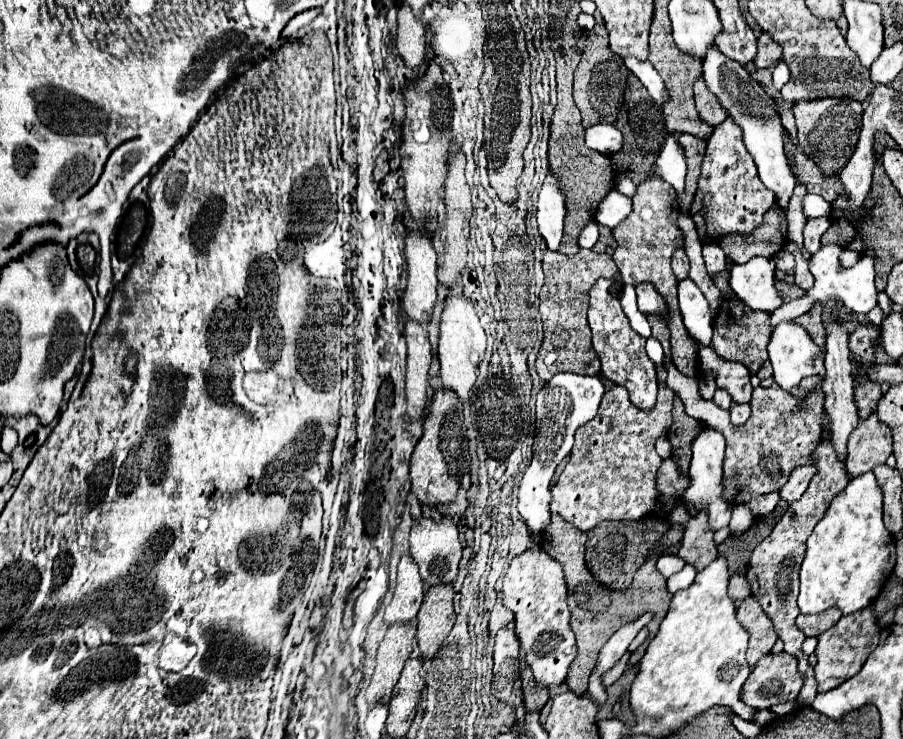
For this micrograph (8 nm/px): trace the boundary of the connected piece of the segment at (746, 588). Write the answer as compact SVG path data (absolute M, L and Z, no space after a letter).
M737 574L731 578L731 592L729 592L729 598L733 602L743 602L747 596L751 595L751 587L747 578Z

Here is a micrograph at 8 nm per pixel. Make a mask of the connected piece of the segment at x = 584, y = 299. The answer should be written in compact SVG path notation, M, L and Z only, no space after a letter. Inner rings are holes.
M579 250L575 256L565 256L561 252L543 252L543 272L545 288L541 292L541 320L543 320L543 346L537 354L535 368L541 380L551 380L557 372L575 374L599 374L601 364L591 346L591 330L587 324L589 290L597 278L615 278L617 266L609 254L597 254L593 250ZM549 286L557 286L555 296L547 296Z

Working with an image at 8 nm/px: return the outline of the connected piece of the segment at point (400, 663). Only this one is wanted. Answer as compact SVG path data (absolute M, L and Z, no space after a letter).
M415 622L395 624L387 630L377 650L377 666L365 694L369 706L389 704L393 686L397 684L399 674L413 650L413 638L415 638Z

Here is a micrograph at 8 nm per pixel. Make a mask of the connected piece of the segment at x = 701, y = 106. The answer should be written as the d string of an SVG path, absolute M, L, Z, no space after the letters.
M699 78L695 82L695 106L697 106L701 122L705 122L709 126L715 126L727 118L727 112L723 108L719 108L717 98L707 90L703 78Z

